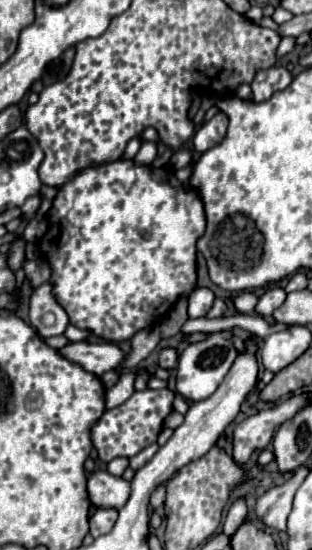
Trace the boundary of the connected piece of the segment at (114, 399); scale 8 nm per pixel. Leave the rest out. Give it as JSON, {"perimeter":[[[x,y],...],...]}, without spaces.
{"perimeter":[[[128,372],[128,374],[122,374],[120,380],[112,388],[108,388],[108,394],[106,394],[106,408],[108,410],[124,404],[134,394],[134,380],[136,380],[136,374]]]}

